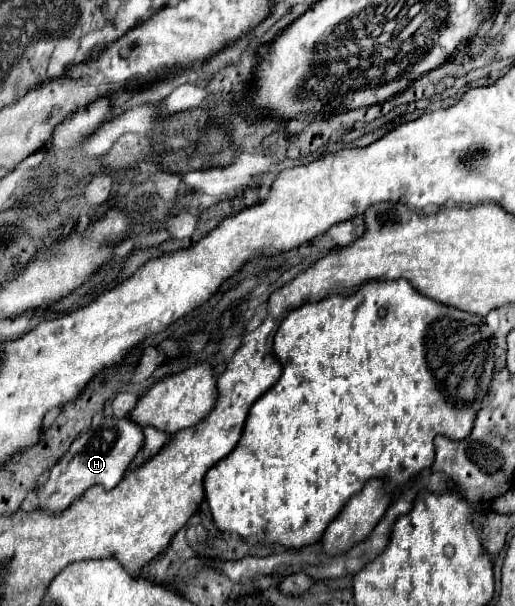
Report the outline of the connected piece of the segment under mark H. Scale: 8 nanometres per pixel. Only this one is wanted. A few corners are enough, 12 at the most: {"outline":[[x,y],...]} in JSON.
{"outline":[[105,417],[83,431],[37,487],[59,513],[89,487],[113,489],[143,429]]}

